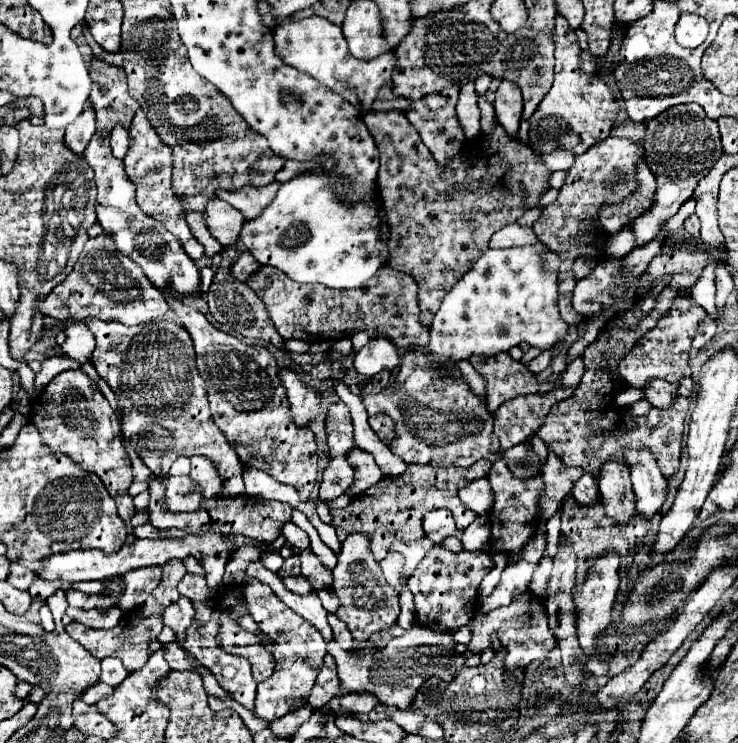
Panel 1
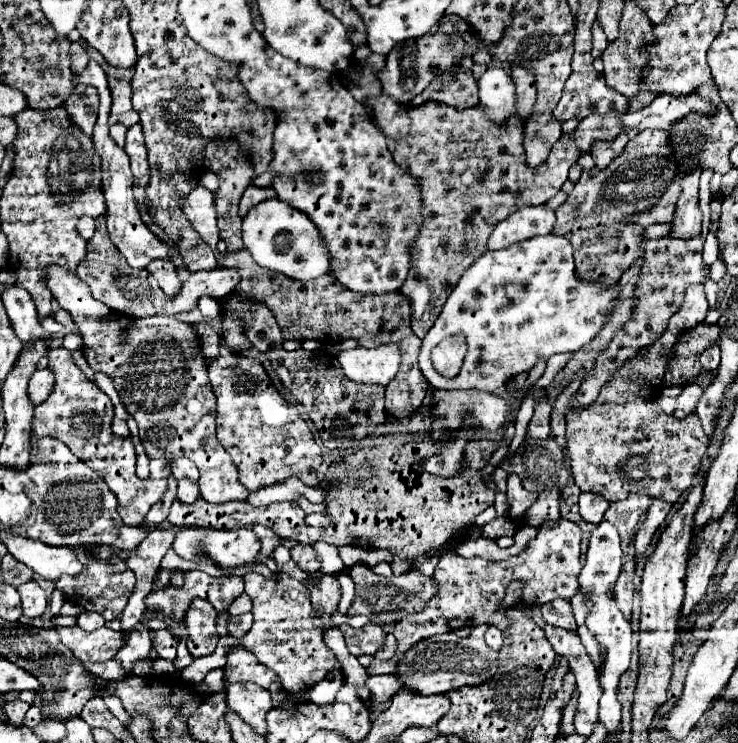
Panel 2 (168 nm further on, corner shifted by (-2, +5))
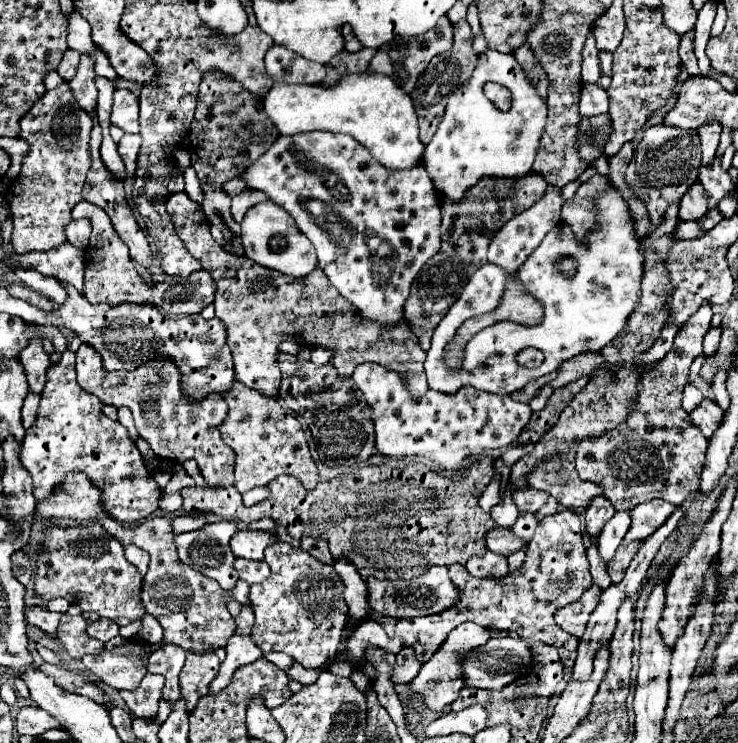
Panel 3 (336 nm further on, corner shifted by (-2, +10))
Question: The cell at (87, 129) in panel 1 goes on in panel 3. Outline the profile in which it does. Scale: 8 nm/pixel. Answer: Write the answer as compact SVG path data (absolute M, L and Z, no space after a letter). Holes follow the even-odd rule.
M82 54L82 56L80 56L78 72L76 72L76 76L70 80L70 88L72 88L72 92L74 92L76 102L78 102L88 114L92 114L94 108L96 108L96 94L98 94L98 92L96 92L94 76L96 76L94 60L92 60L88 54Z

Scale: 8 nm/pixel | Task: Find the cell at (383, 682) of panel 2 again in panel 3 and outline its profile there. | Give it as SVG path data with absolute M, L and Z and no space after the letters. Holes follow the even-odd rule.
M402 648L396 654L396 664L394 664L394 674L392 674L394 684L396 686L404 686L410 680L414 680L414 676L420 672L420 666L422 664L416 660L414 650L412 648Z

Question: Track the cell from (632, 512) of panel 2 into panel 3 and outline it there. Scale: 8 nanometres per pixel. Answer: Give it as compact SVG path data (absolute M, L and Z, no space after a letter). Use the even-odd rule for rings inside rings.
M650 500L644 504L638 504L632 508L632 528L624 538L624 544L630 544L632 540L642 540L654 534L674 512L678 506L666 502L666 500Z

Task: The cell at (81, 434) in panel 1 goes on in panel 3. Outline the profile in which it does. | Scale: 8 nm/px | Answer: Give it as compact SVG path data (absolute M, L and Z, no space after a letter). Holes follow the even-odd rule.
M66 350L62 354L62 360L48 370L48 382L46 382L42 398L40 398L36 424L30 430L26 430L26 438L22 442L20 462L32 474L34 496L46 498L46 496L50 496L50 492L54 492L56 486L66 482L68 472L84 472L88 476L88 480L102 490L102 508L106 508L106 512L112 518L116 518L118 522L136 522L136 520L148 518L150 514L156 512L162 492L160 492L156 480L152 476L148 476L150 472L144 466L138 448L128 438L126 428L120 422L106 418L100 412L100 408L102 408L102 402L96 396L84 392L76 384L74 352Z

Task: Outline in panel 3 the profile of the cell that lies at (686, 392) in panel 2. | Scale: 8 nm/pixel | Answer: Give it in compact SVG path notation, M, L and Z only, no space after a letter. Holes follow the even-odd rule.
M704 400L694 412L690 412L694 426L702 430L702 434L710 440L718 428L718 418L722 418L722 408L710 400Z

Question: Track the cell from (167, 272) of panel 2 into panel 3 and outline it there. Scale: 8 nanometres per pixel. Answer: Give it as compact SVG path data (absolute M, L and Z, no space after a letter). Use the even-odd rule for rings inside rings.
M92 114L92 122L94 122L94 128L92 128L92 134L90 134L90 158L92 158L92 166L90 166L90 172L86 176L86 184L84 184L84 190L82 190L82 198L90 204L98 204L98 208L104 208L104 212L110 216L112 220L112 226L116 230L116 234L120 236L120 240L130 248L130 256L132 260L140 262L144 268L148 268L152 264L152 256L150 254L144 254L138 258L138 250L150 250L150 244L142 232L142 228L138 226L134 214L132 214L132 208L128 206L126 198L124 198L124 186L122 186L122 180L118 180L116 176L110 176L110 172L106 172L106 166L102 164L102 158L100 158L100 142L102 142L102 132L100 132L100 126L98 126L98 120L96 116Z

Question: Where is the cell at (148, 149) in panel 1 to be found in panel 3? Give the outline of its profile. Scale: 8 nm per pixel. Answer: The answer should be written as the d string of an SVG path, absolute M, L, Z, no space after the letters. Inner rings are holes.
M124 134L124 138L118 144L118 152L122 156L122 162L124 162L128 174L136 172L138 150L140 150L140 136L138 134Z

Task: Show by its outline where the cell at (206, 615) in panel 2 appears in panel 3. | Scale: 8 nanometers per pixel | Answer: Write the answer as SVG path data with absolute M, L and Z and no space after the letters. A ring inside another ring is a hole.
M188 652L186 664L180 674L180 694L186 700L186 712L190 714L194 710L194 704L208 694L208 686L218 676L220 660L212 656L210 652L204 656L196 656Z

